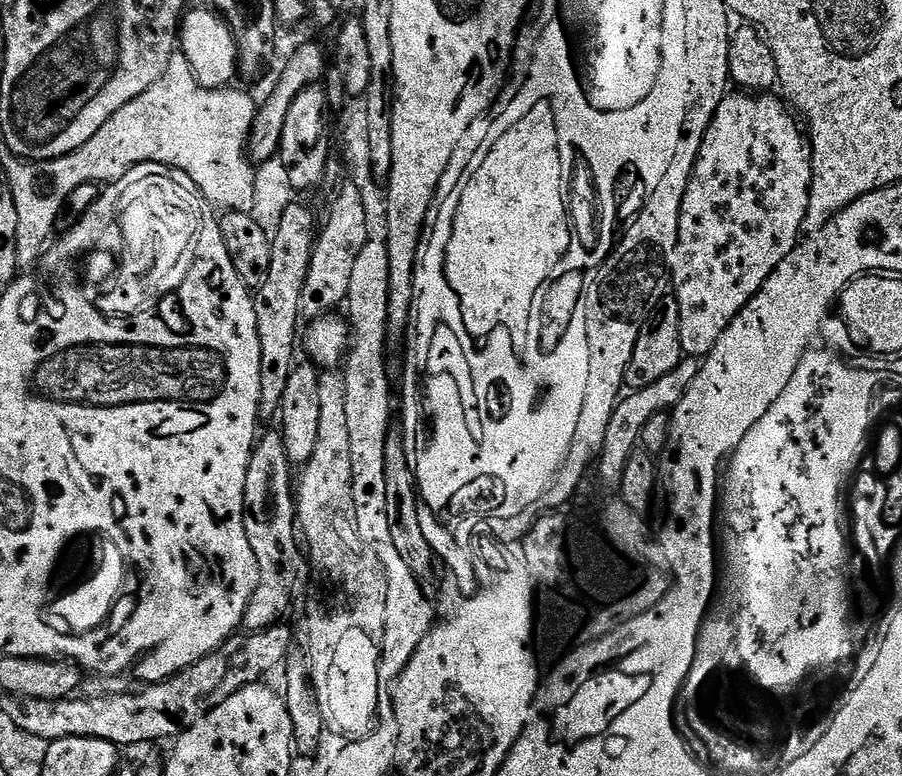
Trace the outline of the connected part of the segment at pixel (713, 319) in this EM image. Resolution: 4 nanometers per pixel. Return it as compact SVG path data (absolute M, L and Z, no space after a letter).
M772 94L732 95L725 95L724 99L720 101L720 105L716 107L716 113L712 115L710 126L704 135L696 164L692 167L692 177L688 180L686 186L684 201L680 207L678 242L674 246L672 255L668 258L670 288L678 302L678 314L680 315L680 341L684 355L688 358L703 358L708 355L708 351L716 345L718 338L722 338L726 326L730 326L730 322L743 310L746 302L755 298L760 287L766 282L766 278L770 278L772 271L796 249L796 245L802 236L804 219L810 206L812 146L809 137L802 131L801 125L800 128L796 125L797 117L790 111L789 105L783 99L777 98L775 100L774 97L768 96Z

